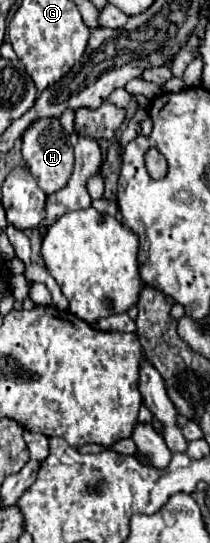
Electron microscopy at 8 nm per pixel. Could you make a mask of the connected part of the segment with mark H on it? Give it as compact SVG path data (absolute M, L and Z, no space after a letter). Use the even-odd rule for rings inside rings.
M39 118L21 136L23 160L27 162L33 178L37 180L39 188L45 194L53 194L53 192L61 190L67 184L67 180L71 178L71 172L73 172L73 144L67 142L67 140L71 140L71 134L63 130L59 118Z

